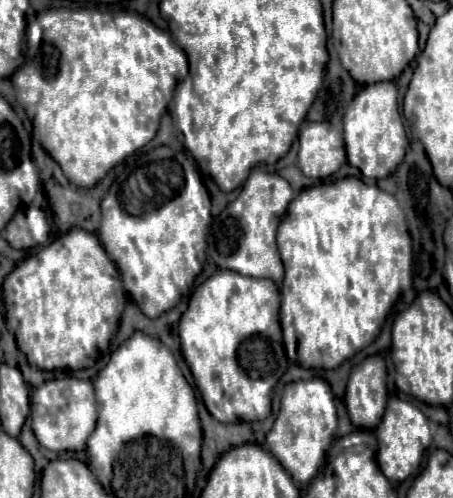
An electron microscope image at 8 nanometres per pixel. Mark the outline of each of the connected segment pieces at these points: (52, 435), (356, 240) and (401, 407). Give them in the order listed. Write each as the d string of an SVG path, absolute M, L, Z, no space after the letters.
M52 380L32 394L32 430L38 442L48 450L84 450L88 436L96 426L96 416L96 398L90 380Z
M342 178L334 184L322 184L322 186L312 186L302 190L288 206L288 212L278 228L278 250L284 262L284 280L280 288L280 325L282 329L283 344L287 357L290 361L302 366L302 368L338 368L344 360L354 356L358 350L374 342L374 338L380 334L382 324L388 316L388 310L396 302L400 294L400 272L406 264L412 262L412 242L404 218L402 206L394 200L392 194L380 190L378 186L368 186L358 178Z
M400 398L388 400L386 414L380 426L376 428L376 438L378 438L378 464L380 470L386 474L386 478L390 478L390 482L404 482L410 474L414 474L420 468L422 456L432 442L426 416L414 404Z

